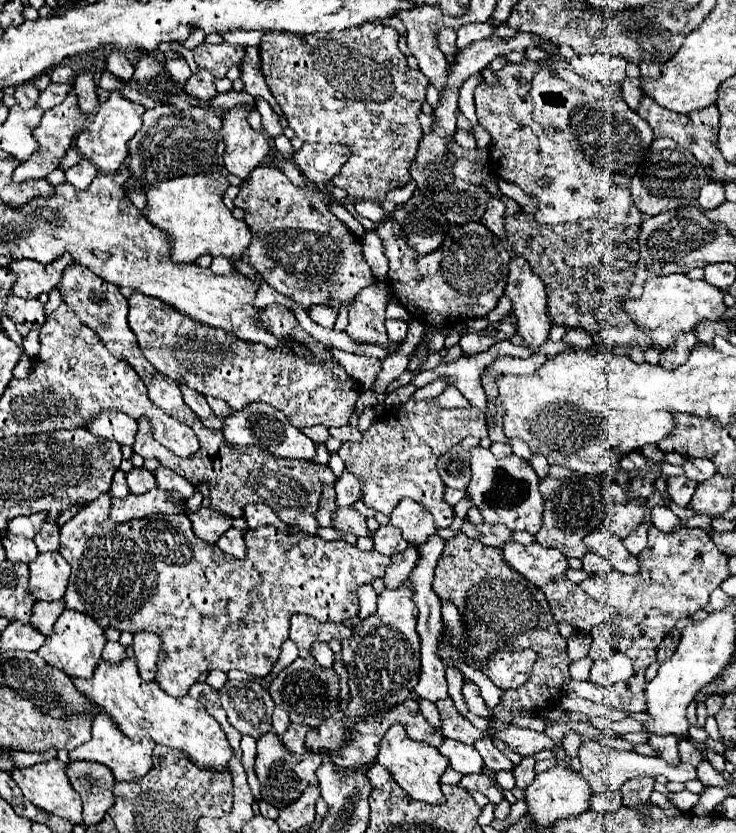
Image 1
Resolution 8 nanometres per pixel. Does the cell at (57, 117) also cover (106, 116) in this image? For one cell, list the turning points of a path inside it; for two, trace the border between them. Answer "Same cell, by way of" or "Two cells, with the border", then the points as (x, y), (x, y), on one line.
Two cells, with the border (74, 144), (77, 135), (80, 134), (82, 130), (84, 130), (87, 121), (90, 119), (90, 116)

